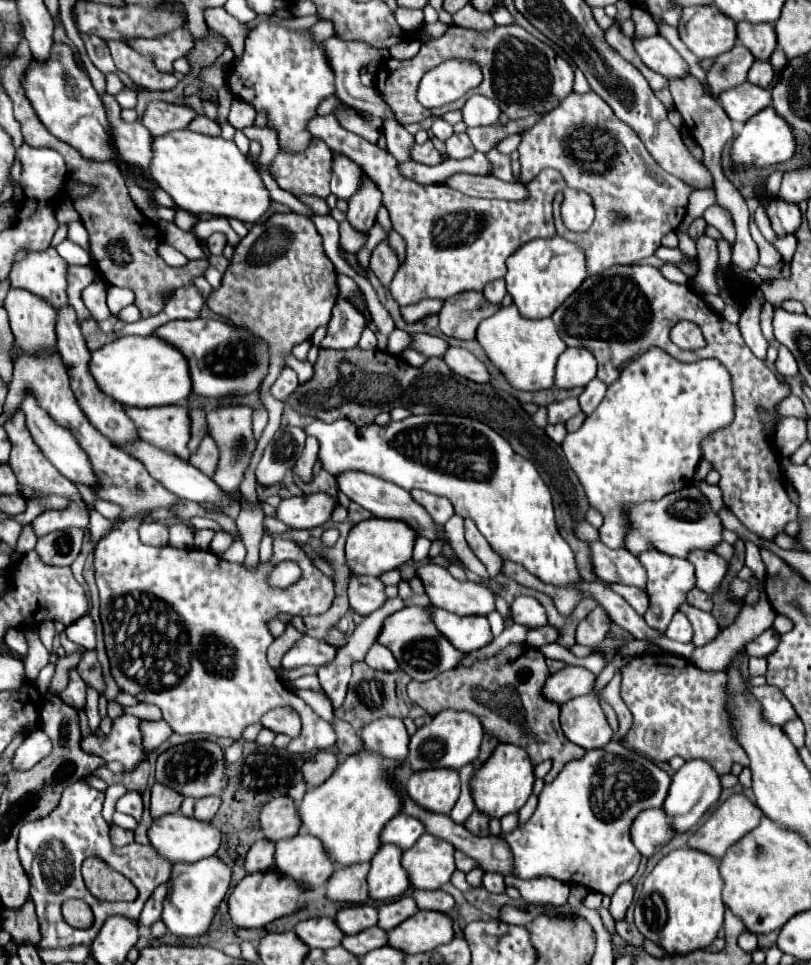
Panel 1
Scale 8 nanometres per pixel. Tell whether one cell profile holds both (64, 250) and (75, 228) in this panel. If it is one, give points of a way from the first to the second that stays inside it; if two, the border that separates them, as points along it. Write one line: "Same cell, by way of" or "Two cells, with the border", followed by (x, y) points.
Two cells, with the border (67, 239), (75, 242), (75, 244), (78, 244), (83, 250), (87, 251), (87, 254), (90, 256), (89, 265)

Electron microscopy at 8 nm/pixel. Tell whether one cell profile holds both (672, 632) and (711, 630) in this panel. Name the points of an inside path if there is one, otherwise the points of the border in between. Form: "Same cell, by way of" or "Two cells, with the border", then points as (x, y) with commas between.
Two cells, with the border (677, 613), (685, 614), (685, 616), (689, 619), (689, 622), (691, 623), (694, 632), (692, 642)

